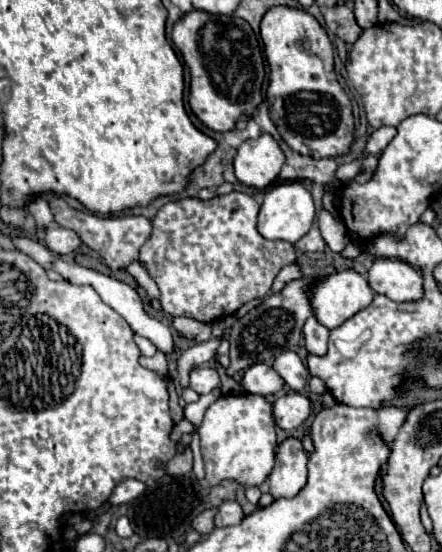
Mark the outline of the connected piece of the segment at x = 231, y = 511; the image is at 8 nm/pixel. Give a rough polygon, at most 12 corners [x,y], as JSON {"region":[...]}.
{"region":[[225,500],[215,514],[215,524],[239,524],[243,508]]}

